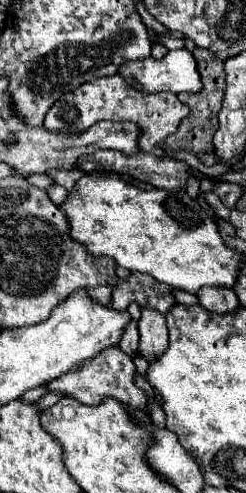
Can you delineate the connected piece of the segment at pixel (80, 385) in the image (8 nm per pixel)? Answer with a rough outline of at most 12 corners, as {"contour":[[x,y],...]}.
{"contour":[[108,347],[78,371],[46,383],[84,405],[114,397],[146,411],[136,367]]}

